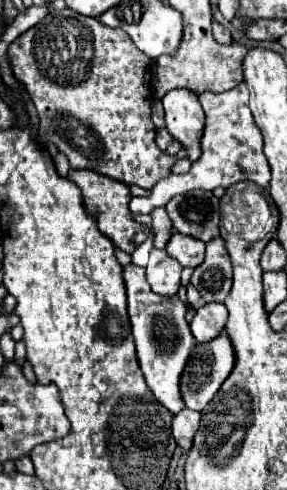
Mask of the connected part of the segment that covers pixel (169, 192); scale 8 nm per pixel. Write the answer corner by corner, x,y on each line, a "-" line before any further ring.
240,82
236,88
222,92
222,94
200,94
200,104
206,112
206,128
200,140
202,146
202,156
192,164
190,172
186,174
172,174
164,180
160,180
154,188
152,188
152,196
150,198
140,198
134,196
130,200
130,210
134,214
150,214
150,210
158,208
158,206
166,206
170,198
174,198
176,194
184,194
188,190
214,190
218,186
222,188
230,188
236,182
242,180
250,180
256,186
260,186
262,190
268,190
268,182
270,182
270,166
268,160
264,158
262,152
262,134
260,128
256,126
250,108
248,108
248,86
244,86
244,82

